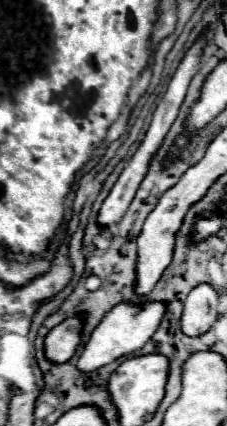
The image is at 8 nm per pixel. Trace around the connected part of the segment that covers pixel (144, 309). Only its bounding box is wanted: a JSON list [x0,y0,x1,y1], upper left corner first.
[77,302,167,372]

